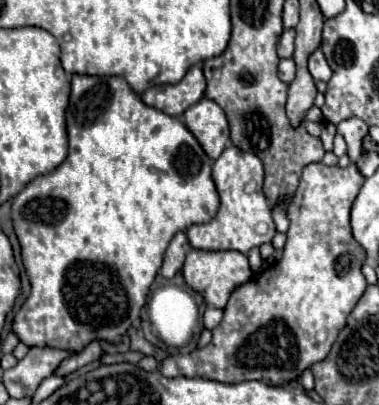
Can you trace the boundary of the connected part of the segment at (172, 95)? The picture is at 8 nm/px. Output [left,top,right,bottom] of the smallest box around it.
[140,66,206,116]

